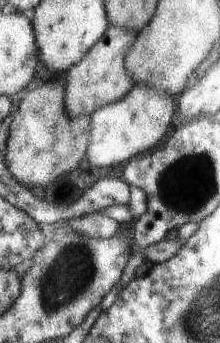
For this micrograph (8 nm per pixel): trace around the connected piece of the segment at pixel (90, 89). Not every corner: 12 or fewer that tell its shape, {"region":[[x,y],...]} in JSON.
{"region":[[107,27],[65,77],[65,111],[91,116],[132,90],[131,31]]}

